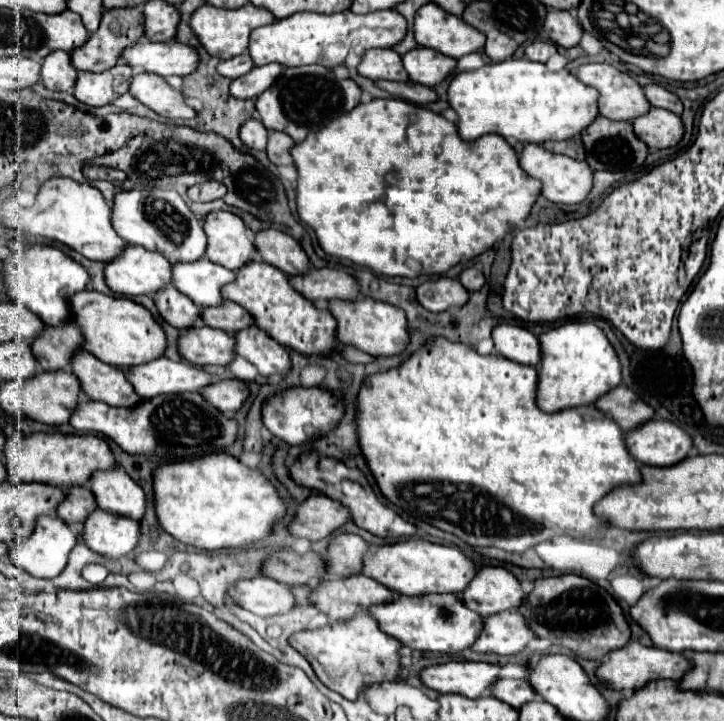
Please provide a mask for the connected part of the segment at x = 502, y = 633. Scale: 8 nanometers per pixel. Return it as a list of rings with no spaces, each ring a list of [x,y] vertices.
[[[507,610],[505,614],[493,614],[485,620],[485,630],[481,630],[481,638],[473,642],[471,650],[475,652],[495,652],[503,656],[511,656],[521,652],[535,634],[527,628],[523,616],[517,610]]]

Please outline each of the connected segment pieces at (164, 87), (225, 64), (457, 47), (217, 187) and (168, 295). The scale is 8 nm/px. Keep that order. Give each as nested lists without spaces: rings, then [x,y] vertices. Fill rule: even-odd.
[[[137,74],[131,78],[129,92],[149,106],[153,112],[165,118],[195,118],[197,112],[185,104],[179,90],[173,90],[165,78],[157,74]]]
[[[241,54],[241,56],[235,56],[231,60],[223,60],[219,64],[219,74],[227,76],[227,78],[239,78],[239,76],[245,76],[247,72],[253,70],[253,60],[249,54]]]
[[[433,2],[421,6],[415,14],[415,40],[419,46],[439,50],[451,58],[479,52],[485,46],[485,36],[479,30]]]
[[[207,180],[203,184],[191,186],[187,194],[189,194],[189,198],[193,202],[209,202],[209,200],[223,198],[227,194],[227,188],[221,182],[217,182],[217,180]]]
[[[169,286],[169,290],[161,290],[161,294],[155,294],[153,302],[161,318],[179,330],[193,326],[201,318],[201,308],[173,286]]]

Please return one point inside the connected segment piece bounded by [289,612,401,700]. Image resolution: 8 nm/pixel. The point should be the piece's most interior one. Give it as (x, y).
(346, 656)

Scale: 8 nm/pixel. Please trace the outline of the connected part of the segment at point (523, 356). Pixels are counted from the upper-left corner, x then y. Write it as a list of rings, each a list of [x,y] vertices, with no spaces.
[[[499,324],[493,328],[495,352],[527,366],[537,366],[541,360],[539,340],[525,328],[513,324]]]

